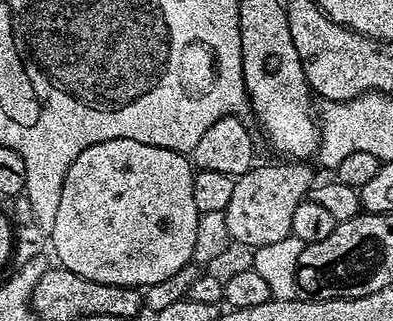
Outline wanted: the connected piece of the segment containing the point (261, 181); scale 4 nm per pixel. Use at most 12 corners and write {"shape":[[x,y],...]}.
{"shape":[[307,163],[256,164],[235,178],[232,242],[288,232],[316,184]]}

